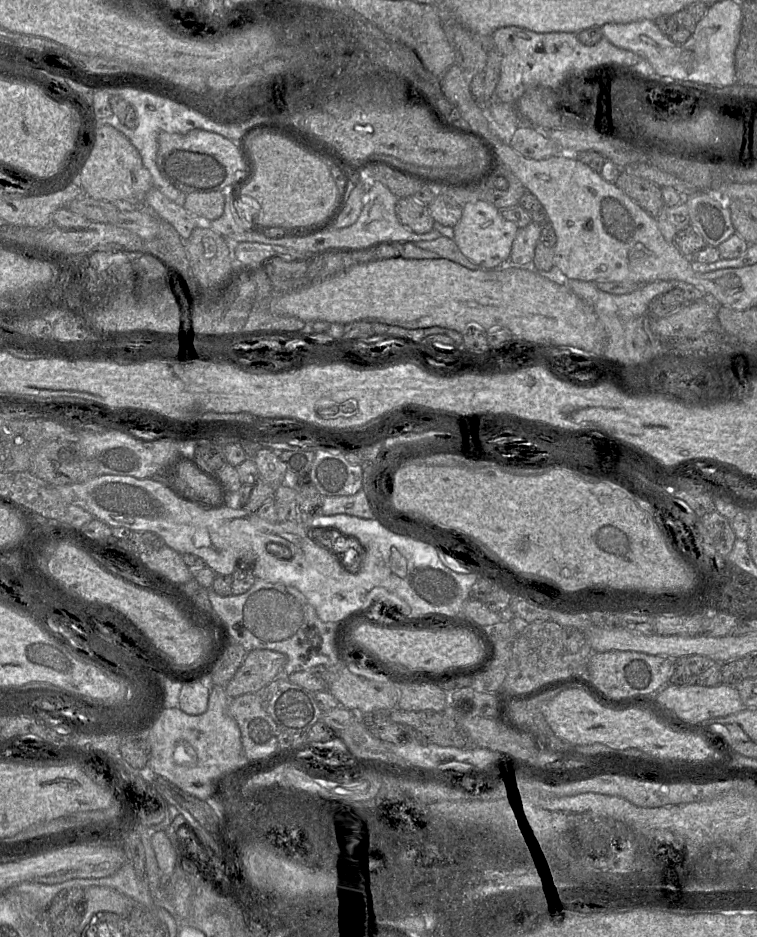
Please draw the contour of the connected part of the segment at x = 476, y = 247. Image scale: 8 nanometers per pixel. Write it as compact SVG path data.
M485 199L463 205L463 213L454 228L454 241L463 255L482 268L494 268L509 263L513 241L518 226L506 220L496 208Z

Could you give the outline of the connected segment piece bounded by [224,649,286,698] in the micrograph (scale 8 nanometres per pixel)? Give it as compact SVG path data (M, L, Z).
M255 649L249 652L233 678L225 685L231 698L260 692L282 674L286 656L280 652Z

